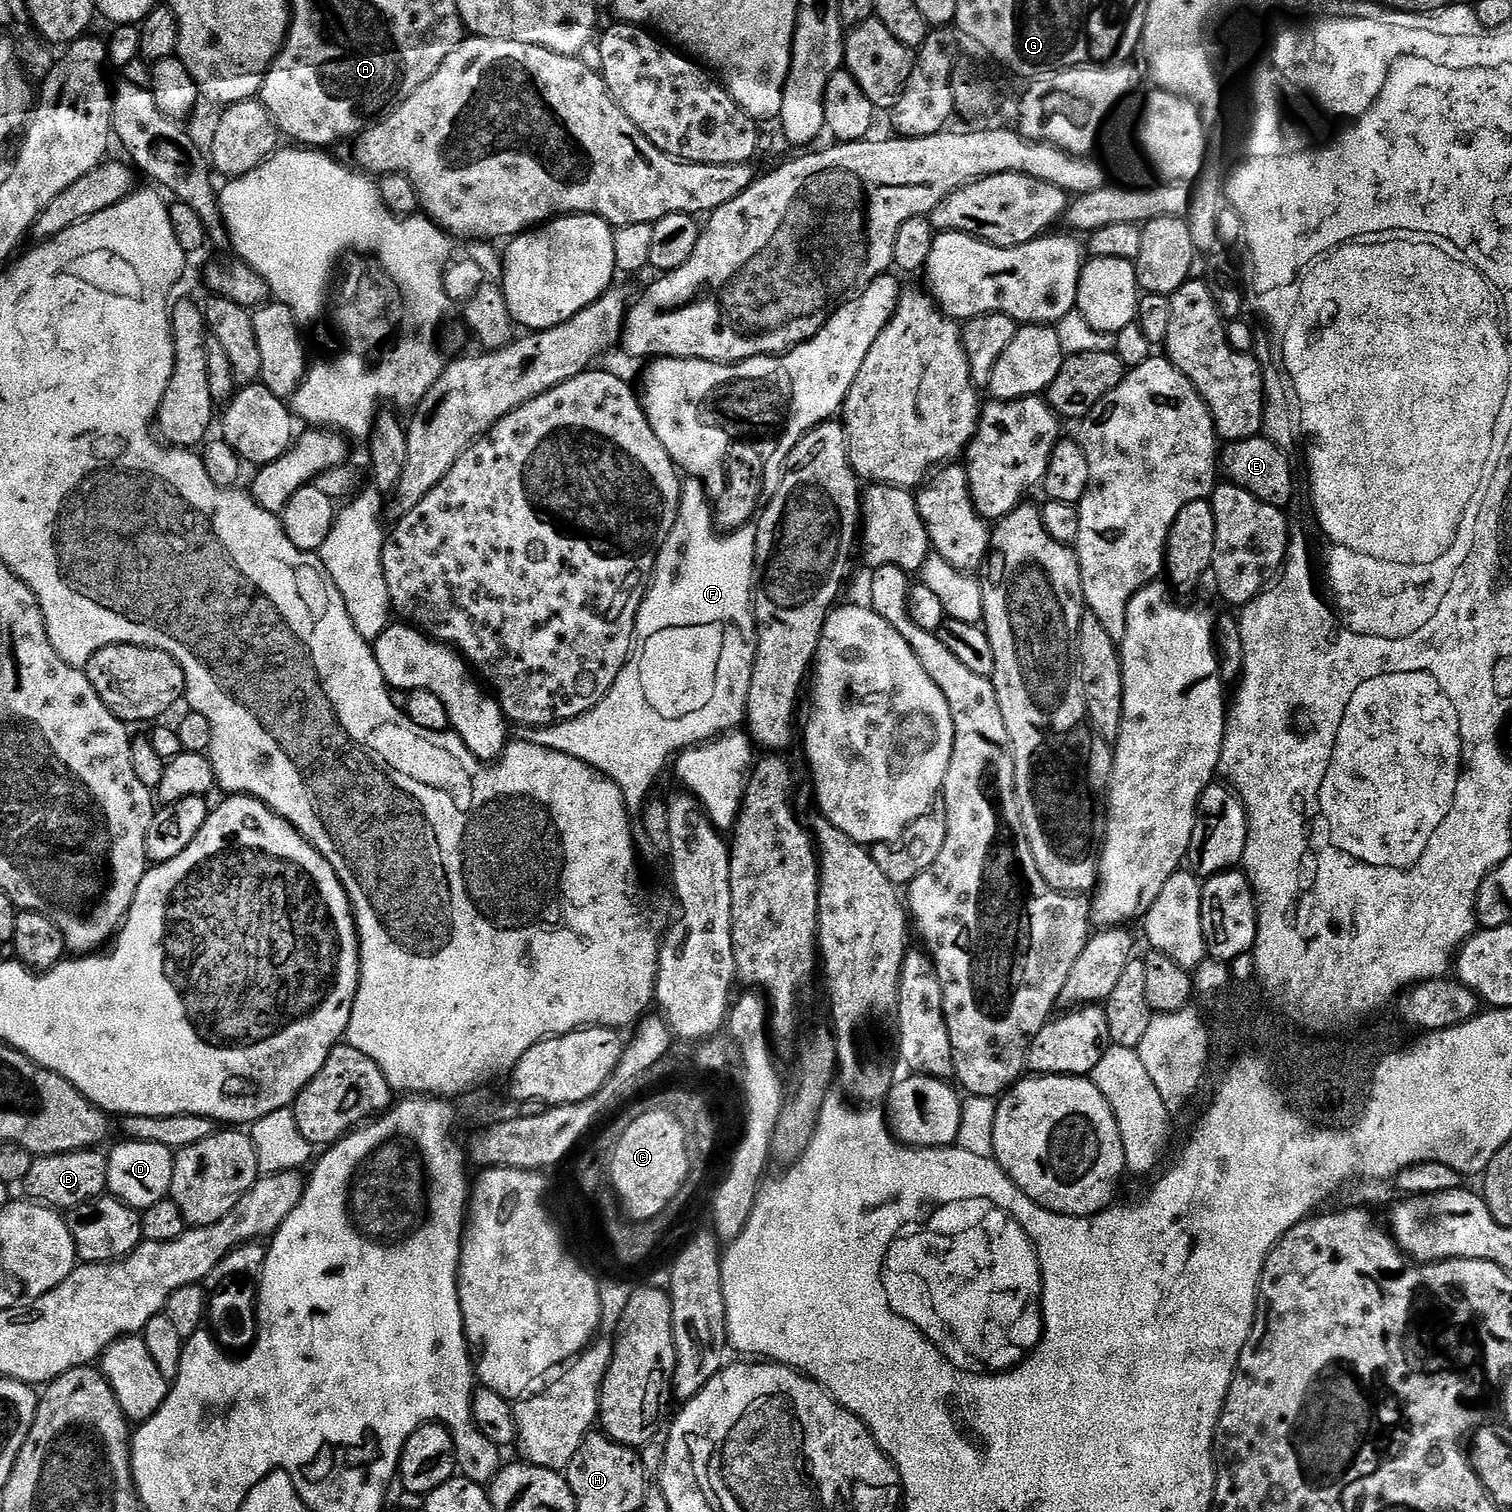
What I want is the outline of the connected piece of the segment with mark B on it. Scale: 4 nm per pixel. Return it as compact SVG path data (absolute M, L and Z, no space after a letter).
M97 1149L67 1152L62 1155L35 1157L22 1181L25 1197L57 1210L71 1210L84 1201L103 1195L108 1187L107 1155Z

